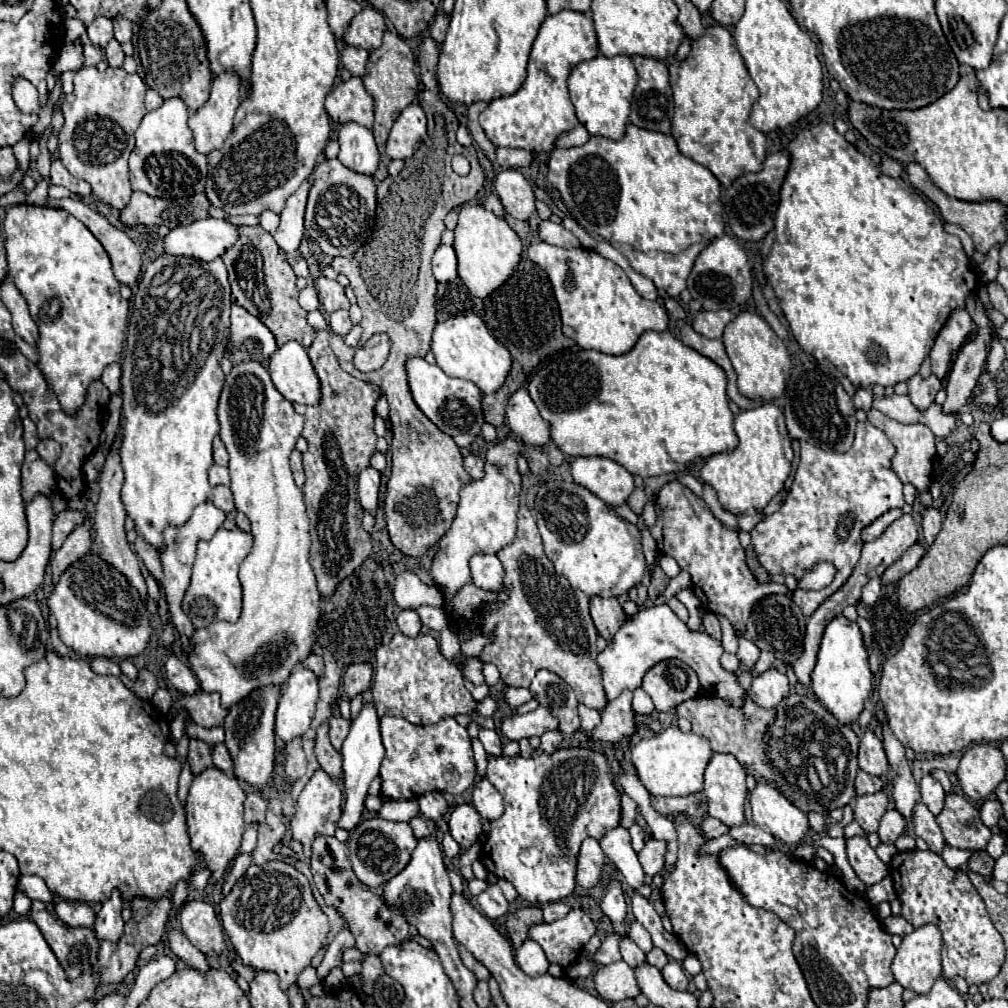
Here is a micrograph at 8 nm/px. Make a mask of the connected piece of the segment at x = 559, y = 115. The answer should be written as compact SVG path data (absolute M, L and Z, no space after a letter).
M560 11L558 15L548 15L534 41L524 85L514 95L494 99L488 109L480 113L480 125L486 137L496 147L520 147L534 153L552 151L562 133L580 125L566 89L568 75L572 73L572 67L594 59L596 55L598 41L592 17L578 11Z

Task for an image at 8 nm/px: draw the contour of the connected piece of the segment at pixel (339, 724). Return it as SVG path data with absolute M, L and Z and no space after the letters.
M332 715L330 717L330 721L328 721L328 725L330 725L330 741L332 741L332 745L334 745L334 749L342 749L342 743L344 743L344 739L346 739L346 735L348 735L348 729L350 729L350 721L348 719L344 719L342 715Z

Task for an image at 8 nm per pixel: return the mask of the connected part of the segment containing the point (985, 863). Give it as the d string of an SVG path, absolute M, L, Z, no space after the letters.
M984 849L980 851L972 851L970 859L964 863L964 871L972 871L972 873L978 873L982 877L986 877L986 881L994 881L992 879L992 873L994 873L994 865L996 865L996 859L990 857Z

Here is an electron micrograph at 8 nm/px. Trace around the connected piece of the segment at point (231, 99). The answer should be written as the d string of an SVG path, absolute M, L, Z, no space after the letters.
M222 73L218 75L214 81L212 81L212 89L210 89L210 99L190 115L188 119L188 127L194 135L194 145L196 145L196 151L202 153L202 155L210 155L214 149L220 149L226 141L226 137L230 135L232 131L232 119L234 119L234 113L240 105L240 79L236 73Z

